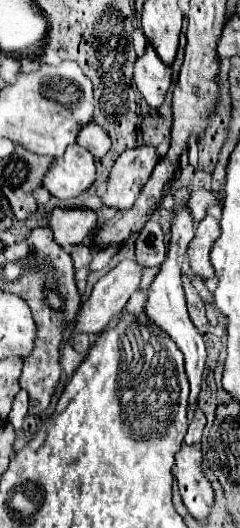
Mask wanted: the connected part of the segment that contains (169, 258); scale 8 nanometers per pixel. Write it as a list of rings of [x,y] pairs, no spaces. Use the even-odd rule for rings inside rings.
[[[178,187],[174,197],[176,201],[180,201],[180,205],[174,205],[172,211],[172,237],[170,237],[170,245],[168,245],[168,255],[166,255],[166,261],[160,265],[160,271],[158,275],[154,277],[154,281],[150,283],[148,287],[148,305],[146,305],[146,313],[148,317],[160,327],[164,329],[172,341],[182,349],[184,353],[184,359],[186,359],[186,375],[188,375],[188,381],[190,381],[190,399],[196,401],[198,399],[198,393],[200,393],[200,383],[202,383],[202,373],[204,373],[204,363],[206,363],[206,347],[204,347],[204,339],[202,335],[198,333],[198,329],[194,327],[194,323],[190,321],[190,315],[188,315],[188,307],[186,307],[186,295],[184,295],[184,287],[182,287],[182,261],[184,261],[184,255],[188,251],[188,243],[190,239],[194,237],[194,219],[192,219],[192,213],[190,209],[186,207],[186,197],[188,197],[190,189],[188,187]]]

